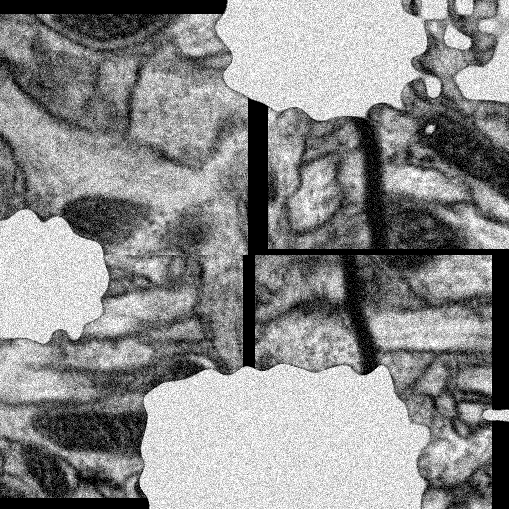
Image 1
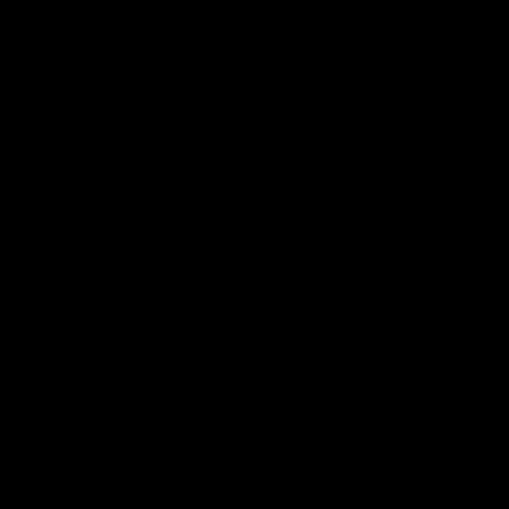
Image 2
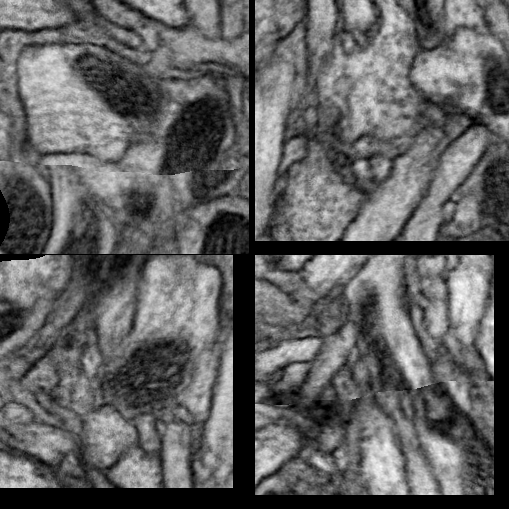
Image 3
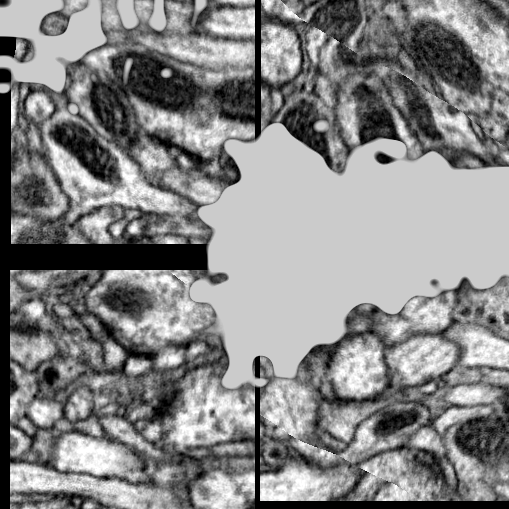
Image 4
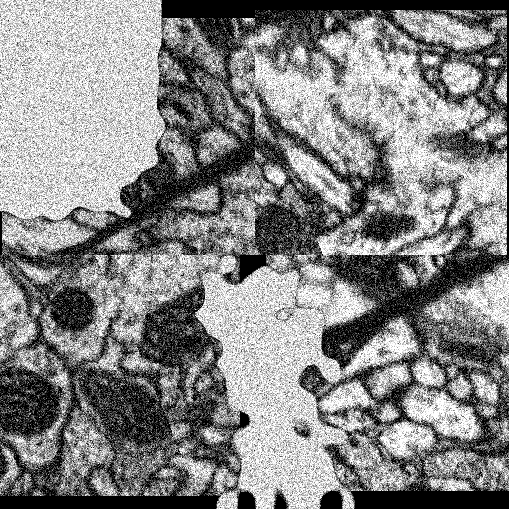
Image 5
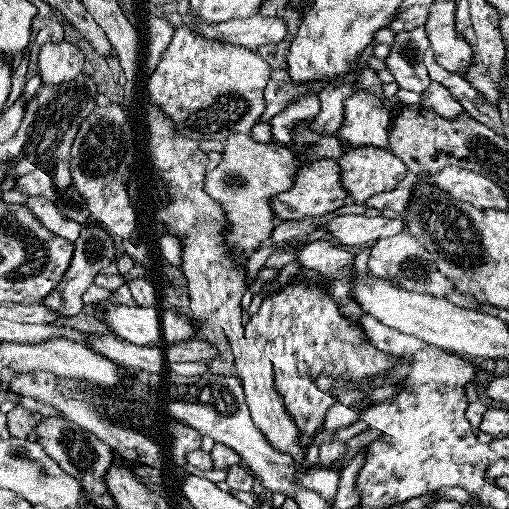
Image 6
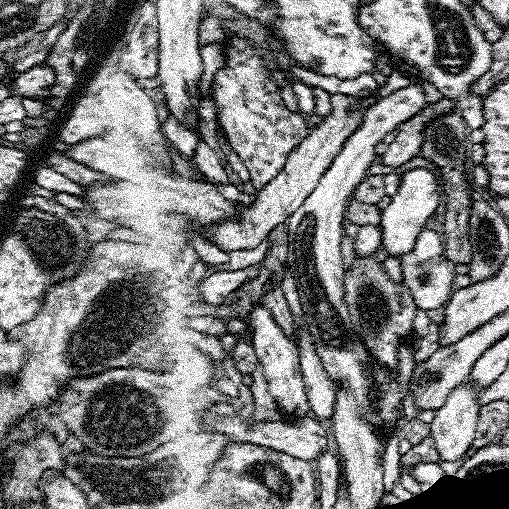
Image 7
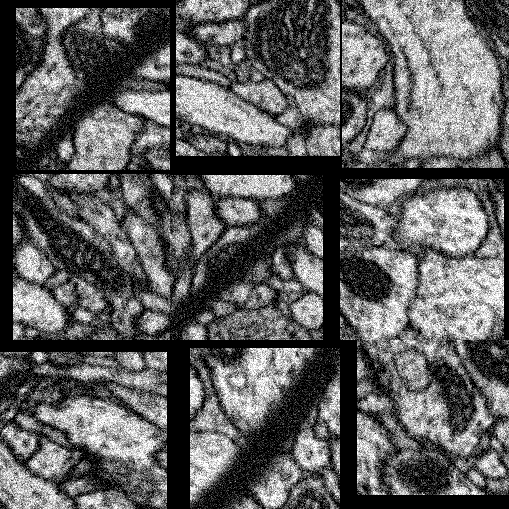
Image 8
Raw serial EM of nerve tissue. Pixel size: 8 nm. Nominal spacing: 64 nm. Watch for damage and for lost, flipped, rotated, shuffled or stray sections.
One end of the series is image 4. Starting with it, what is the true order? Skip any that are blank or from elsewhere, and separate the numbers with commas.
4, 1, 6, 7, 3, 5, 8

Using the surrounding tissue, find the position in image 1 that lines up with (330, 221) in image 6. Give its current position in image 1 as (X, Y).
(335, 224)

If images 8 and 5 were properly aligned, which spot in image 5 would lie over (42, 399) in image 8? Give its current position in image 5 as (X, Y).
(313, 21)

